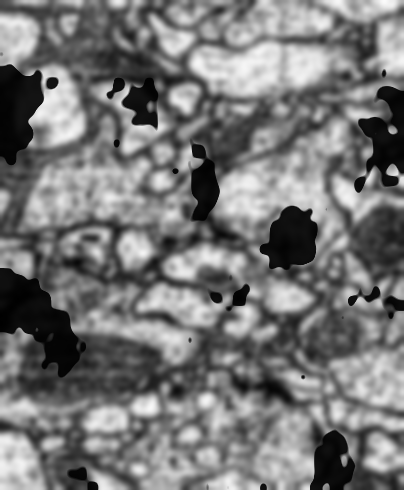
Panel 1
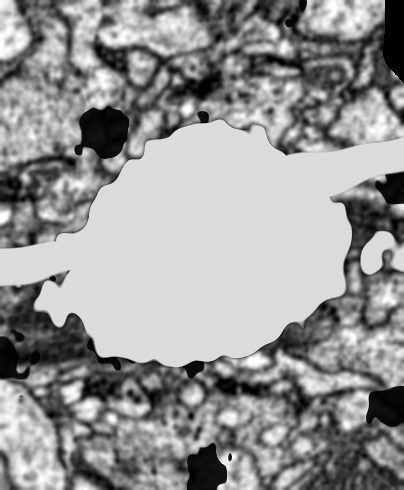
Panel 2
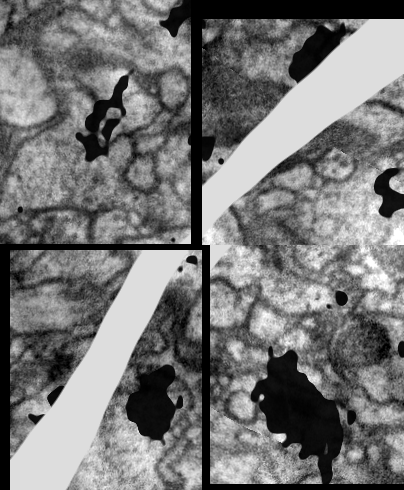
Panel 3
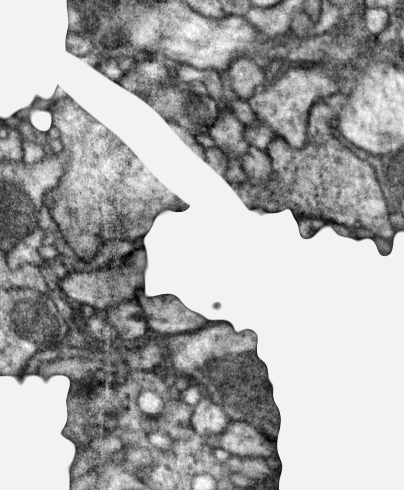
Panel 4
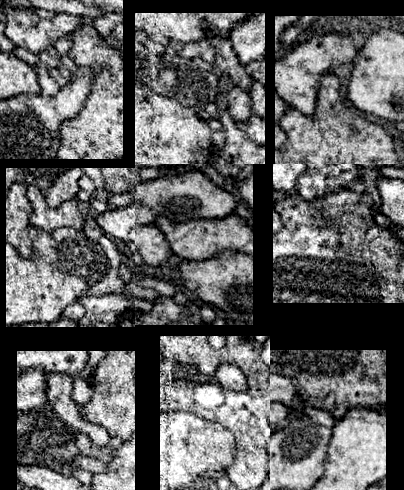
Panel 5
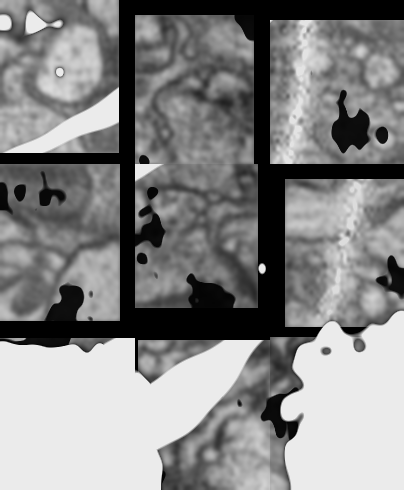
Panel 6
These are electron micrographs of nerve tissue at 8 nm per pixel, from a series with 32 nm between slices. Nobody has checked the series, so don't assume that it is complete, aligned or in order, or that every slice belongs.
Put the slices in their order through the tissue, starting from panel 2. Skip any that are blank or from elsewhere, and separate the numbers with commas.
2, 3, 6, 4, 1, 5

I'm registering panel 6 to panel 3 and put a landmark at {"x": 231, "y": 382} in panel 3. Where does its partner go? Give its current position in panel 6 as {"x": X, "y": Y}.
{"x": 327, "y": 40}

